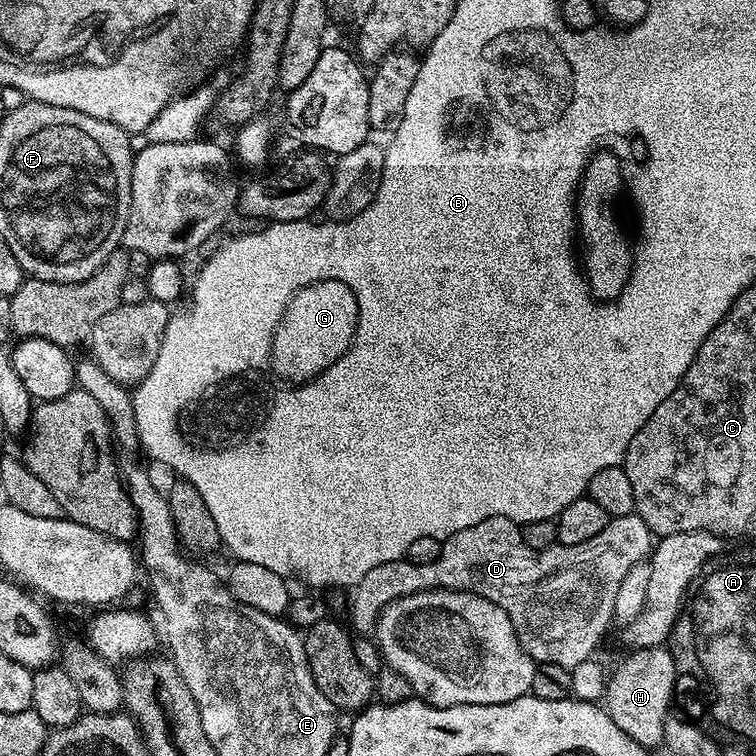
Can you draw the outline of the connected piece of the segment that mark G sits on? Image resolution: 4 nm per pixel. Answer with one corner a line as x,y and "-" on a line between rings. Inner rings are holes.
337,280
307,284
285,303
282,318
272,335
271,371
276,371
281,376
279,379
289,385
304,384
346,354
355,329
356,298
345,284

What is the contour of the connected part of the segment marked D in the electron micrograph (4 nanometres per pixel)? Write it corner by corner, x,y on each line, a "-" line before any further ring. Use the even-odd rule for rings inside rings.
638,515
611,517
606,530
594,534
590,542
578,546
566,546
555,543
552,547
536,552
526,542
522,542
520,525
505,516
486,518
478,526
458,530
458,534
448,537
440,546
440,556
429,564
409,564
407,559
395,564
386,564
383,568
370,570
351,589
352,605
348,616
352,619
351,627
357,632
375,633
376,623
380,621
384,608
398,598
415,592
425,592
431,588
449,588
455,592
473,592
475,596
494,602
510,618
516,627
516,637
529,656
537,664
557,664
571,670
578,662
589,659
600,644
600,639
608,632
608,623
612,624
615,614
615,599
618,588
630,568
636,563
647,561
654,551
652,531

